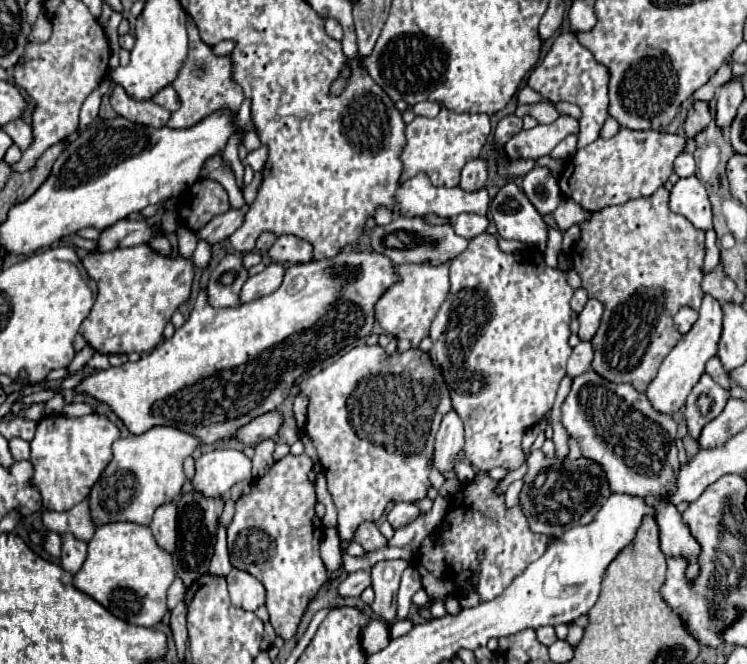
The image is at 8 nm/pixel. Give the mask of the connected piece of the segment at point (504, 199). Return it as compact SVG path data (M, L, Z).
M507 182L497 192L489 210L493 224L505 240L523 242L539 252L545 250L549 228L529 198L513 182Z

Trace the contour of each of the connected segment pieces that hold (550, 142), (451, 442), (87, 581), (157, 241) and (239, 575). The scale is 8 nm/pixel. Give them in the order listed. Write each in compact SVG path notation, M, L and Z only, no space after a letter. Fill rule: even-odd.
M560 115L555 122L547 126L535 126L531 130L521 130L515 134L507 146L505 152L509 158L519 160L519 158L541 158L549 154L567 134L577 134L579 132L579 122L571 116Z
M455 410L447 412L441 420L439 432L435 436L435 468L445 478L455 478L453 464L457 462L457 454L463 450L463 424Z
M109 522L109 524L97 526L93 538L87 542L87 560L83 562L81 570L75 574L73 584L81 592L89 594L99 604L103 604L117 618L127 620L129 624L153 628L161 622L161 618L167 612L165 596L167 596L167 588L171 586L171 582L175 578L176 565L173 556L169 552L165 552L163 548L159 548L149 526L141 526L141 524L133 524L133 522Z
M156 236L151 240L150 246L163 256L169 256L172 252L172 246L165 236Z
M233 568L227 576L227 584L231 594L231 604L237 608L255 612L265 602L263 584L257 578L253 578L249 572Z

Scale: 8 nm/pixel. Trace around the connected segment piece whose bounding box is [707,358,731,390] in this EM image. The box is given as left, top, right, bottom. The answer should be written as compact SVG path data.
M711 358L711 360L707 362L707 374L709 374L719 386L723 386L725 390L729 390L731 378L729 378L729 374L725 372L725 368L721 366L721 360L719 360L719 358Z

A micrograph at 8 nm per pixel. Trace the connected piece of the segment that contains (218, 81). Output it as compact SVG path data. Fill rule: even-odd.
M187 16L187 34L189 34L189 52L183 62L183 66L177 72L177 78L171 82L175 88L181 108L171 114L169 118L169 128L189 128L203 120L205 116L213 114L219 108L229 108L231 112L237 112L241 102L245 100L241 86L231 78L231 60L229 56L215 56L211 46L207 46L197 32L197 26L193 20Z

